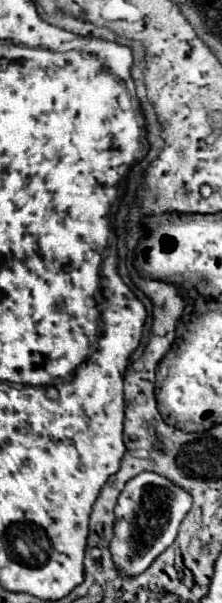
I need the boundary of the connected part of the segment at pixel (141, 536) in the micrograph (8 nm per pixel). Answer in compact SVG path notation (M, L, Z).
M144 471L132 477L122 489L114 515L114 539L110 543L110 553L122 575L138 575L150 567L150 563L174 543L178 527L192 507L188 491L182 491L174 481L158 475L154 471Z

